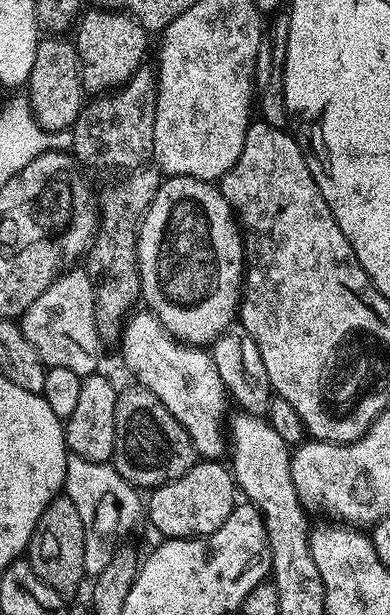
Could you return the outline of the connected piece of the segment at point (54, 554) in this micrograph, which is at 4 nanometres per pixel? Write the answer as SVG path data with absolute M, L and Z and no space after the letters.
M61 493L42 509L42 517L38 517L38 525L34 525L34 533L28 542L26 558L34 573L46 581L55 591L68 597L84 579L84 562L90 557L86 547L82 517L70 501L67 494Z

